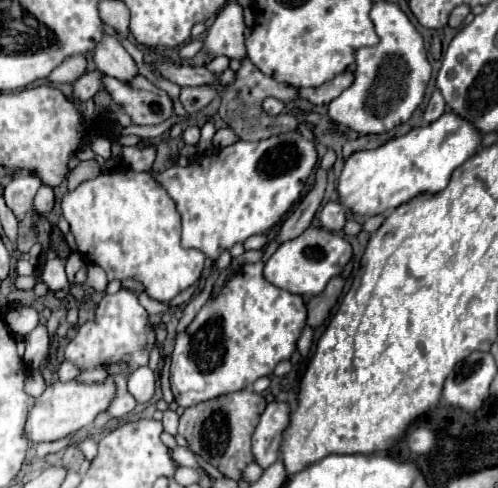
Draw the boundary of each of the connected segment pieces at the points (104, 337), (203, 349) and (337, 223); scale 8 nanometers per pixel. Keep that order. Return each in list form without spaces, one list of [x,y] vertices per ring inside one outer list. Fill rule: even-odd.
[[[122,289],[116,295],[104,295],[104,299],[100,301],[100,305],[96,309],[96,319],[78,327],[76,337],[70,339],[70,343],[66,345],[66,359],[82,369],[82,375],[76,377],[78,381],[96,383],[96,381],[104,381],[108,375],[112,375],[112,373],[102,369],[102,363],[124,361],[124,363],[130,365],[130,371],[134,371],[142,365],[148,365],[148,351],[154,347],[154,343],[156,343],[156,339],[154,339],[152,327],[148,325],[148,311],[138,303],[134,293],[130,293],[128,289]]]
[[[250,263],[236,271],[224,285],[222,293],[216,299],[210,299],[188,325],[188,329],[178,335],[170,363],[170,385],[174,401],[180,407],[192,407],[226,393],[246,389],[258,377],[270,375],[280,361],[290,359],[290,355],[296,351],[296,341],[306,325],[304,301],[300,295],[286,293],[284,289],[268,283],[262,277],[262,267],[264,263]]]
[[[328,201],[328,203],[322,207],[322,211],[320,211],[318,217],[320,217],[322,227],[328,229],[328,231],[338,231],[338,229],[342,229],[344,223],[346,223],[344,207],[342,207],[342,203],[338,203],[338,201]]]

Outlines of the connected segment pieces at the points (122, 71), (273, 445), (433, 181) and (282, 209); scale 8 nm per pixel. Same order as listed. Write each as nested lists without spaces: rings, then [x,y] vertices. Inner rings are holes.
[[[104,35],[104,39],[98,43],[94,51],[94,61],[102,73],[114,75],[122,83],[132,81],[138,75],[138,67],[134,59],[120,45],[120,41],[110,35]]]
[[[272,401],[268,403],[262,419],[252,437],[252,451],[256,463],[266,469],[278,459],[278,451],[282,445],[282,433],[290,423],[290,405],[288,401]]]
[[[444,113],[426,127],[414,127],[406,135],[390,139],[372,151],[352,153],[338,179],[338,199],[356,215],[378,215],[412,201],[420,193],[442,191],[456,167],[468,161],[480,147],[482,133],[466,119]]]
[[[288,131],[262,141],[236,141],[224,149],[208,151],[208,155],[194,159],[188,167],[174,165],[162,173],[152,171],[152,175],[176,201],[176,207],[182,215],[182,245],[188,249],[200,249],[206,253],[206,257],[218,259],[224,249],[244,243],[252,235],[262,235],[272,225],[282,221],[288,209],[300,199],[304,181],[314,171],[316,163],[316,143],[306,139],[300,131]]]

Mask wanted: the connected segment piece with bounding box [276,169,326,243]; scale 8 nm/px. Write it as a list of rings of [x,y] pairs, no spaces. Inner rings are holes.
[[[318,169],[316,173],[316,185],[314,189],[298,203],[298,207],[290,213],[290,217],[282,223],[280,227],[280,233],[276,235],[276,241],[284,243],[288,239],[294,239],[298,237],[304,229],[308,229],[310,221],[314,219],[318,207],[320,207],[320,201],[324,197],[324,189],[326,189],[326,173],[322,169]]]

